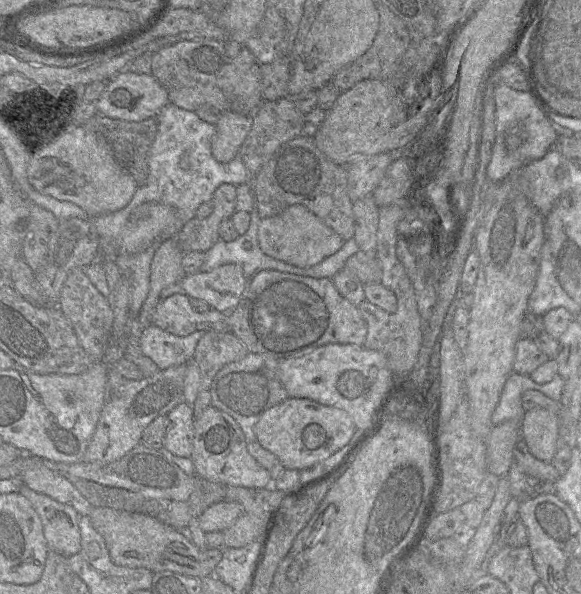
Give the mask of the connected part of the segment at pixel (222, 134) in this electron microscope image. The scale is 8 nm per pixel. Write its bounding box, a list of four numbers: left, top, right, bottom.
[211,112,252,163]

